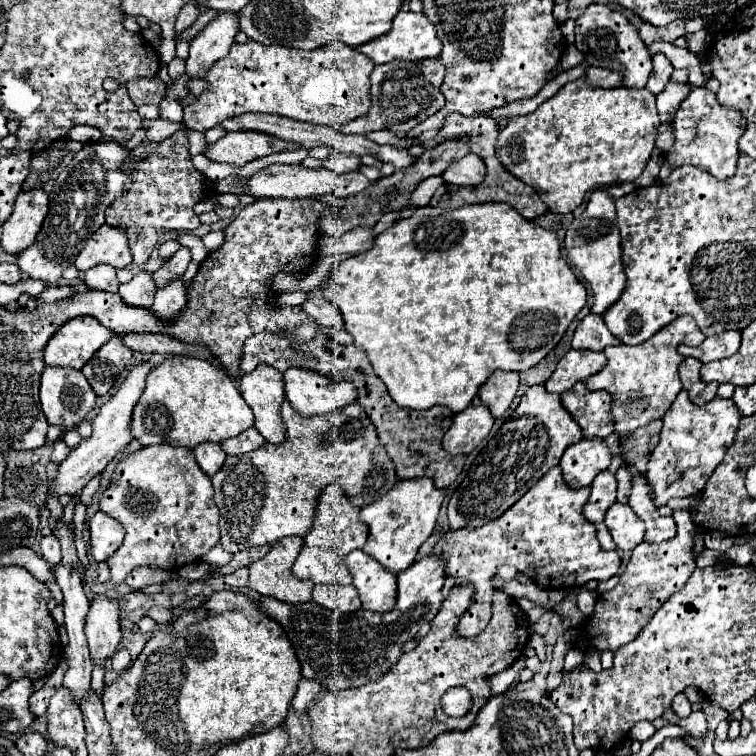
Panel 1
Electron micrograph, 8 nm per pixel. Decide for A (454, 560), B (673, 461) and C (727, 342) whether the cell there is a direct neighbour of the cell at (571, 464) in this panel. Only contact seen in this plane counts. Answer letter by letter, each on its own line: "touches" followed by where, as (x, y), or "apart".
A: touches (567, 482)
B: apart
C: apart

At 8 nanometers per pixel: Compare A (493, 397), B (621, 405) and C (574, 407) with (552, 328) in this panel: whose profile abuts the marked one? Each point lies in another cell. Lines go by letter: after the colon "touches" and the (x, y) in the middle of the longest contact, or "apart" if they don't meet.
A: touches (489, 376)
B: apart
C: apart

